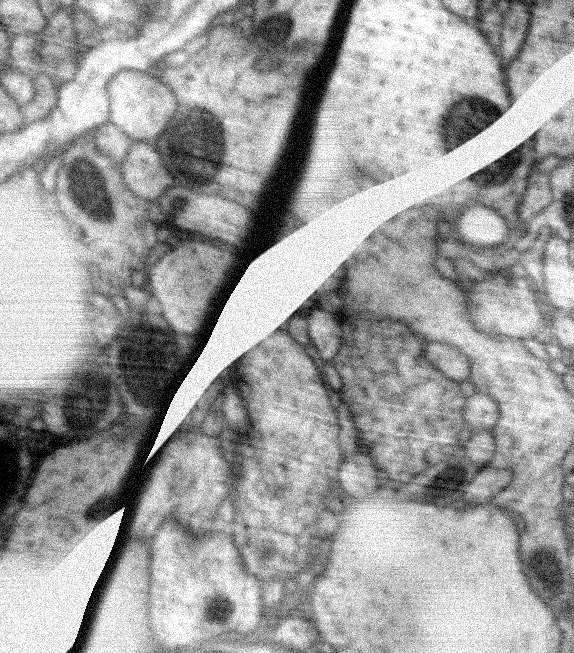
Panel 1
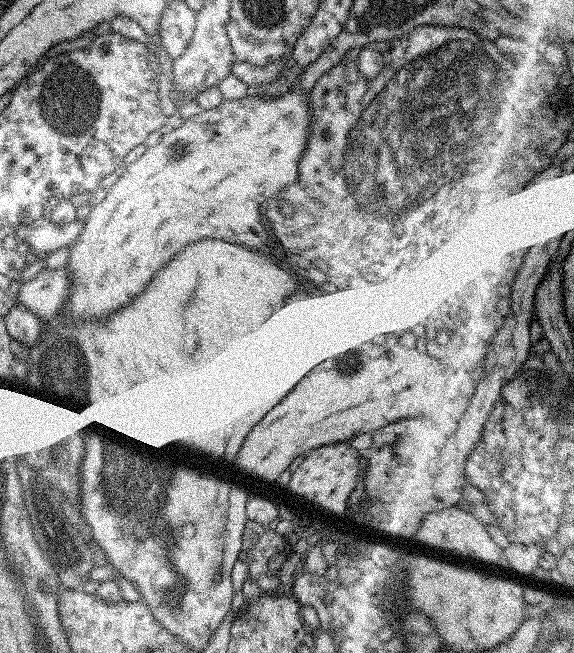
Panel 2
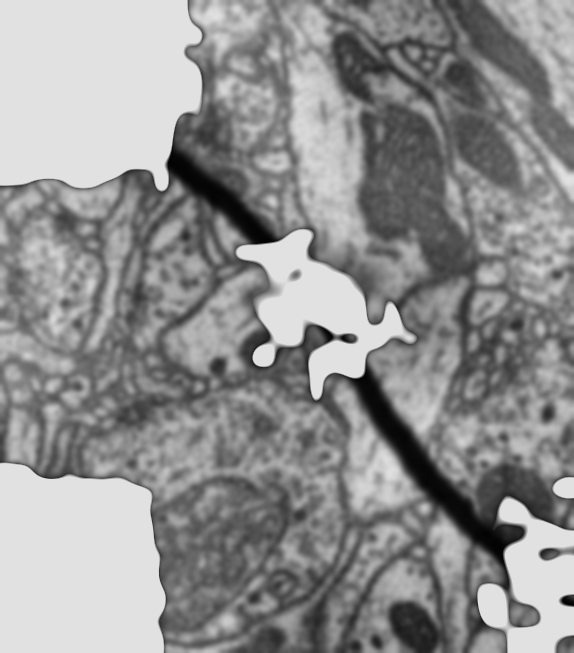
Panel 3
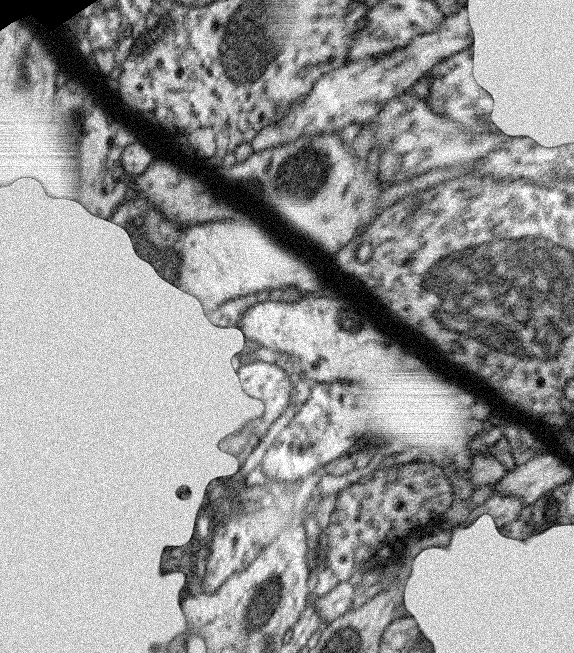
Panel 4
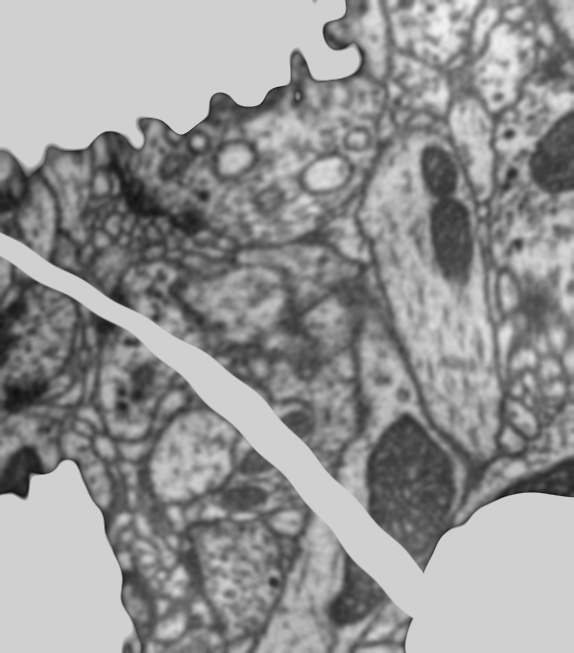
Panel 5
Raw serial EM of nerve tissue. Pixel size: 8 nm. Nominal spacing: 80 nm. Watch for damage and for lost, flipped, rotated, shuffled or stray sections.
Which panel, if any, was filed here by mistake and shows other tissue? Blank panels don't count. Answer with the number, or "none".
1

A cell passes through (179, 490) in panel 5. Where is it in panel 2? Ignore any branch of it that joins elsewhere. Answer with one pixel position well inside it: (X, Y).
(320, 486)

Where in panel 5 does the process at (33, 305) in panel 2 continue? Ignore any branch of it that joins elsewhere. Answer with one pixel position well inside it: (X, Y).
(518, 414)

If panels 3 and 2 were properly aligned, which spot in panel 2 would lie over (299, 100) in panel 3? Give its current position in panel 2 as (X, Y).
(225, 562)

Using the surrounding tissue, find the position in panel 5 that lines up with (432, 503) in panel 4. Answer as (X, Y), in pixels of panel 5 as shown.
(24, 304)

